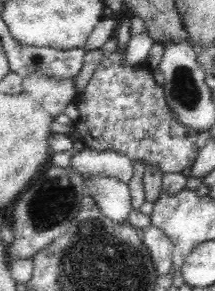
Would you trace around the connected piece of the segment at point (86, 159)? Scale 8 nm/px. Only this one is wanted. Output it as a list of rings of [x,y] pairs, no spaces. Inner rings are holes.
[[[85,148],[73,155],[69,168],[79,174],[83,180],[91,176],[109,176],[129,184],[133,177],[131,159],[115,151],[97,151]]]

